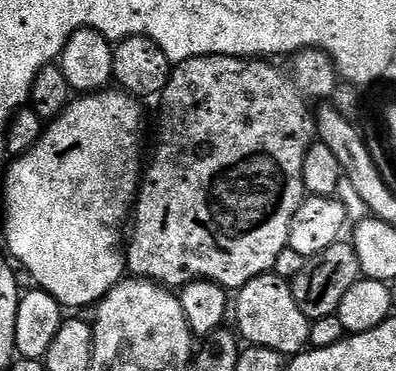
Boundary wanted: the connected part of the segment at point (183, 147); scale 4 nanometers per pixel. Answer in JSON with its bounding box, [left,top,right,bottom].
[125,49,341,291]

